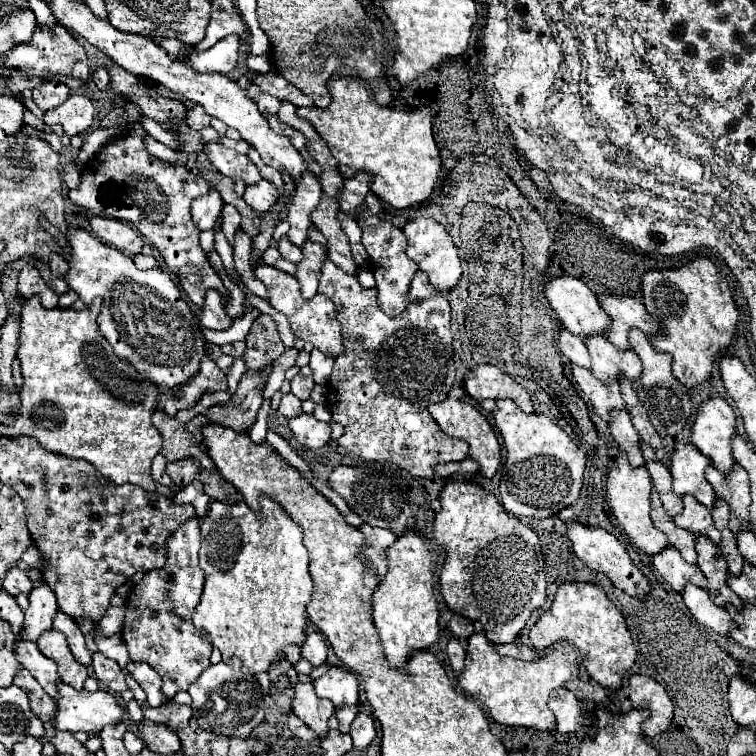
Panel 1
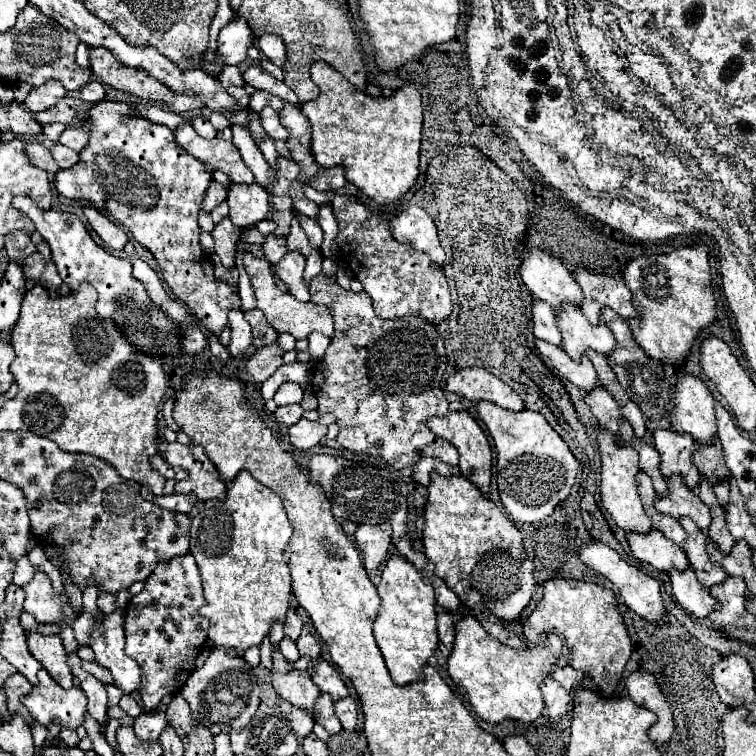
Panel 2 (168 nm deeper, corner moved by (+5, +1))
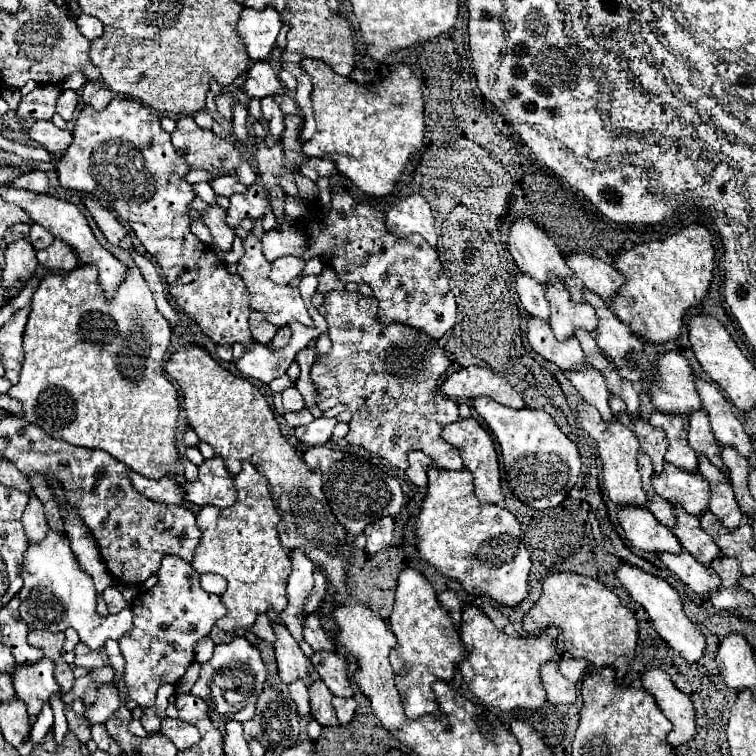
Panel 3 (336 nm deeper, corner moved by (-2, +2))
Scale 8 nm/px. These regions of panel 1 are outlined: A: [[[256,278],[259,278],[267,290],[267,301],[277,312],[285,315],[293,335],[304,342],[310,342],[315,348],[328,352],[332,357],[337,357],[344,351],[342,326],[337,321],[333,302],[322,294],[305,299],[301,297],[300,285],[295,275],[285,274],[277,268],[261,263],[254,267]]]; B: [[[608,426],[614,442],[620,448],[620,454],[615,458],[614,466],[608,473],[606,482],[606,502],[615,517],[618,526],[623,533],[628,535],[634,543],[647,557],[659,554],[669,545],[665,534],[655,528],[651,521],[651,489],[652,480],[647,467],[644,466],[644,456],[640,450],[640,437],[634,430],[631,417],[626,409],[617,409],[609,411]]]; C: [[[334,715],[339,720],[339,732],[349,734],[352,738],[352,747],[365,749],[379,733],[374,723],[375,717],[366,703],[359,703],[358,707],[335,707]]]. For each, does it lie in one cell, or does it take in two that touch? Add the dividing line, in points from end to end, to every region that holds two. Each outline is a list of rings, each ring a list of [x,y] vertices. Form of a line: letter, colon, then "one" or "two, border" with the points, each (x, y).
A: one
B: two, border (620, 451), (622, 450), (626, 454), (628, 461), (632, 465), (643, 465)
C: two, border (358, 707), (356, 715), (350, 723), (348, 733)

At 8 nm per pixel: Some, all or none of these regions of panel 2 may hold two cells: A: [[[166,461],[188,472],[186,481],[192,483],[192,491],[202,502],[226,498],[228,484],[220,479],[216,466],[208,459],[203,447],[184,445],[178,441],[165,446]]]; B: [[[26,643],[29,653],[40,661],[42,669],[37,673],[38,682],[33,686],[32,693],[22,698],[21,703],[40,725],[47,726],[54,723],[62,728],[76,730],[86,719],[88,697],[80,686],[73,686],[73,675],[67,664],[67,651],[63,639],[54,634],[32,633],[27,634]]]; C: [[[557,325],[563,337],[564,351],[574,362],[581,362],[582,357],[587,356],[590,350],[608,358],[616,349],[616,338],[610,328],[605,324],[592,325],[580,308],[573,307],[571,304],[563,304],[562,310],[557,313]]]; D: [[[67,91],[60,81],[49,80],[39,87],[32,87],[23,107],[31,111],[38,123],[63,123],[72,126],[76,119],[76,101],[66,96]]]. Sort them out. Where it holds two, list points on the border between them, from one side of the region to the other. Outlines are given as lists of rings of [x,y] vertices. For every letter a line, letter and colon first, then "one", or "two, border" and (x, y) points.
A: one
B: two, border (42, 668), (64, 688), (72, 686)
C: one
D: two, border (65, 96), (48, 108), (32, 114)

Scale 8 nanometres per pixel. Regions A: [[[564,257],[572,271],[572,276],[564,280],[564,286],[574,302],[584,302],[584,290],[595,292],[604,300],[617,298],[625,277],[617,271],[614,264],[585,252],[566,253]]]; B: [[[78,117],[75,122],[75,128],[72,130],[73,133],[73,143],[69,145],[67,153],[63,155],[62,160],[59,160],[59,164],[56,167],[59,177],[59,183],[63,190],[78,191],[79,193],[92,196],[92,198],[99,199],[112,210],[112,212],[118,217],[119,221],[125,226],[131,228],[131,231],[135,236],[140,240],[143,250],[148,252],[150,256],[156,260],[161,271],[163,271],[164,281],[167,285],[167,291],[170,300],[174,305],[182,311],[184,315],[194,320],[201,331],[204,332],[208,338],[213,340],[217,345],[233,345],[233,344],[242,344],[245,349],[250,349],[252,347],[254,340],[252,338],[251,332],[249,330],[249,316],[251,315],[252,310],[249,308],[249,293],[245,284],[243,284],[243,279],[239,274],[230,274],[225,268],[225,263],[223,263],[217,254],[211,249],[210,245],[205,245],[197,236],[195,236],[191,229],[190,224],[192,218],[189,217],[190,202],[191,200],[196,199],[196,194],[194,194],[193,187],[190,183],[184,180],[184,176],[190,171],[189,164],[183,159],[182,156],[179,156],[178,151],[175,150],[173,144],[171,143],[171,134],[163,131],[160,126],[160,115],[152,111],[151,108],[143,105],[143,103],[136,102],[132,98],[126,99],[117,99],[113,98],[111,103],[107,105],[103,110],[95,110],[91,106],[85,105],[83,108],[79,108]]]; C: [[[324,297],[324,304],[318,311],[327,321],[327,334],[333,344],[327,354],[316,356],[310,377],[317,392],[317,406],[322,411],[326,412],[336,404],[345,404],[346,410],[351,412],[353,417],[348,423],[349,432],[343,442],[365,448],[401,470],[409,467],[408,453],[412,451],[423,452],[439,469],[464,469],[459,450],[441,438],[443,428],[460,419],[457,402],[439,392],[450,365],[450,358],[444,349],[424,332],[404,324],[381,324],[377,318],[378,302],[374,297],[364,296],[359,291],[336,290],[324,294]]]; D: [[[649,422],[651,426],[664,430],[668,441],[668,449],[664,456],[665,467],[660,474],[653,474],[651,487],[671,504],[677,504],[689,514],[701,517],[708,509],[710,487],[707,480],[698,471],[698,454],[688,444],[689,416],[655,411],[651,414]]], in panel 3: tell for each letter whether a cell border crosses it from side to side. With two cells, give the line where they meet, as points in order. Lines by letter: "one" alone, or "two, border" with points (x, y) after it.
A: one
B: one
C: one
D: two, border (666, 463), (673, 463), (691, 472), (697, 471)

